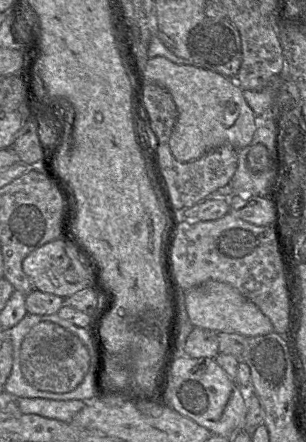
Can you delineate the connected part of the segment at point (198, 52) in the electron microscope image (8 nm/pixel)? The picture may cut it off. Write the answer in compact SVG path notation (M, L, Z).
M205 16L205 18L189 32L188 49L190 52L190 59L195 62L195 67L216 72L224 77L235 77L241 66L242 52L240 34L228 17L212 19Z

